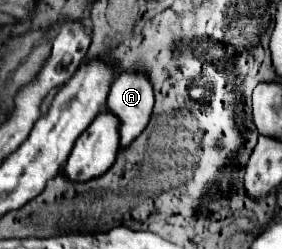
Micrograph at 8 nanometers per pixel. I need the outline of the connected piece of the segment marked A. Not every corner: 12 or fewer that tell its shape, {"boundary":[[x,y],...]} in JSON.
{"boundary":[[123,70],[107,108],[121,118],[121,146],[137,138],[153,110],[147,72]]}

